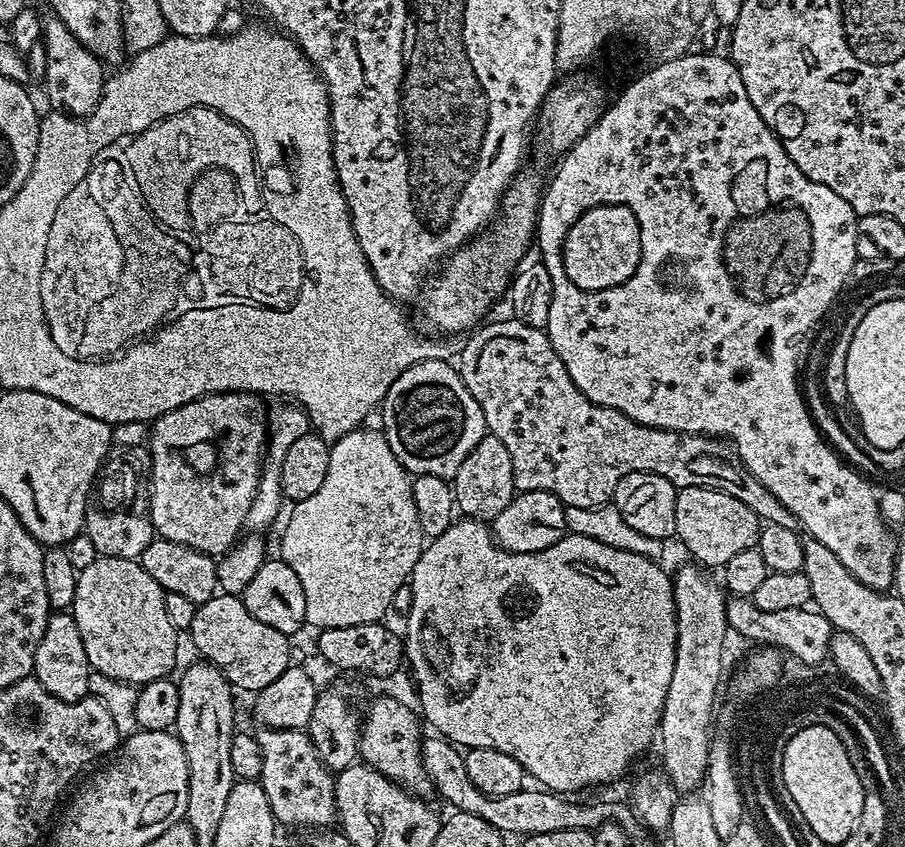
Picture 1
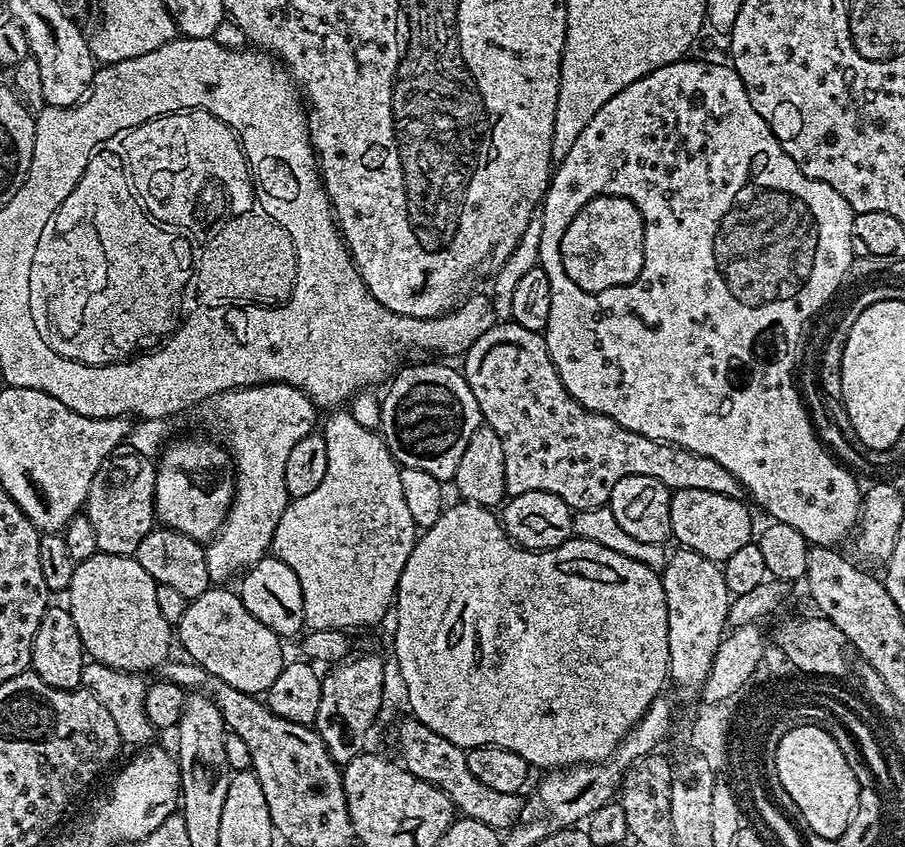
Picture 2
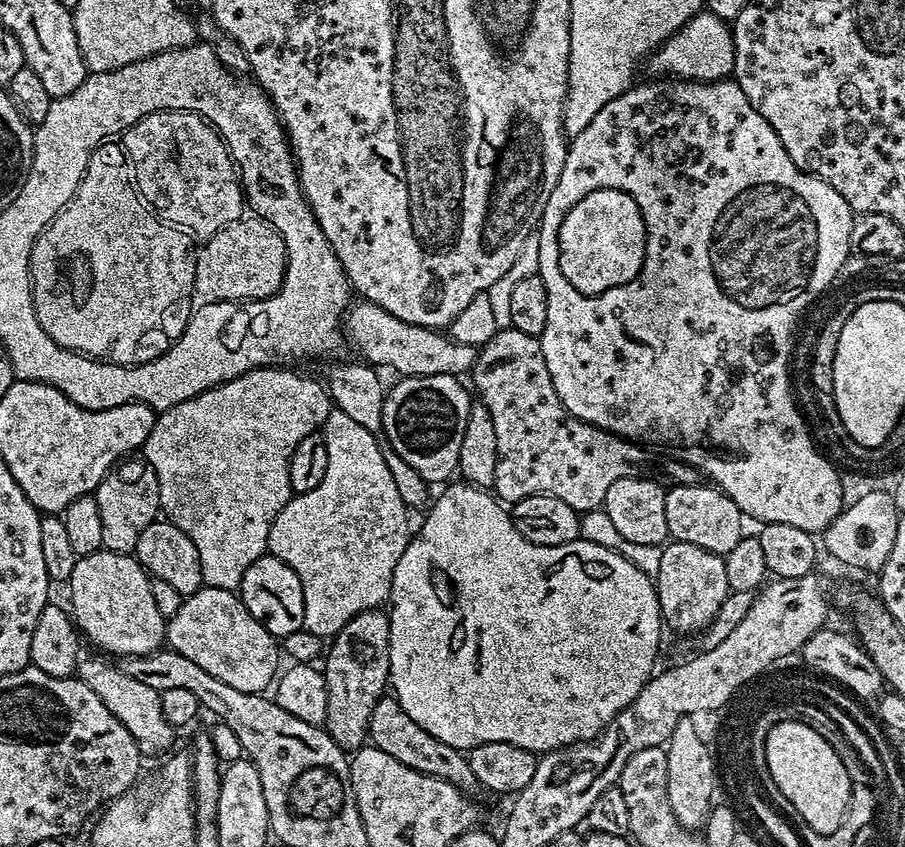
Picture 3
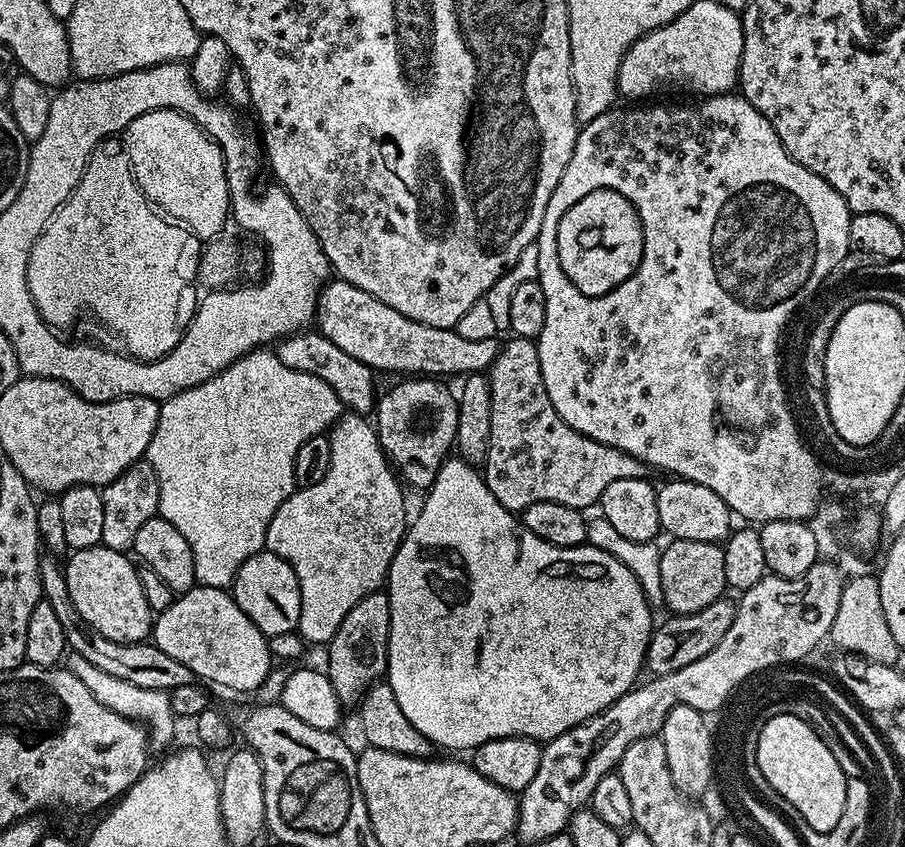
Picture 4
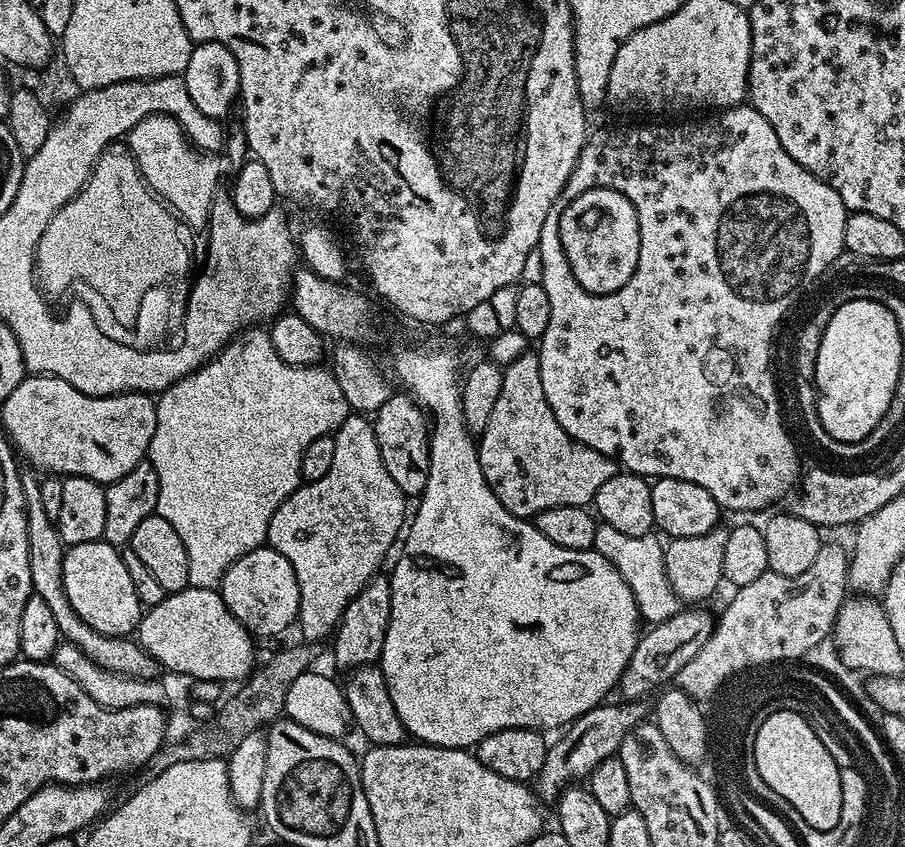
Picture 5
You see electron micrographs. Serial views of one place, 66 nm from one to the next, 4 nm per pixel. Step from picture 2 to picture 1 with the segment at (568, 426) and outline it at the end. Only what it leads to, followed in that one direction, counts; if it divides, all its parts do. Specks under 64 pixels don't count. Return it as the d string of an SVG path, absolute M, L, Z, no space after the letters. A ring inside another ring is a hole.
M496 318L492 322L493 324L485 323L483 326L477 327L467 337L469 340L465 339L463 341L458 357L458 371L462 382L466 386L466 390L470 390L474 402L478 402L478 406L482 410L485 429L494 438L498 438L498 442L502 442L502 446L506 446L506 450L510 453L510 462L514 462L514 482L516 483L517 493L546 490L550 494L557 496L567 507L582 506L583 508L593 508L611 501L618 482L622 482L622 478L626 478L626 474L634 474L635 472L658 474L662 478L666 478L666 482L670 482L677 490L682 488L717 488L719 492L725 492L734 498L738 498L738 502L746 502L746 506L750 506L750 510L754 510L754 514L760 517L761 521L777 524L778 526L786 526L787 528L797 527L794 514L790 514L790 510L786 510L786 506L782 506L778 502L778 498L774 498L774 494L770 494L770 490L766 490L766 486L762 486L762 482L758 482L748 472L743 463L733 455L729 445L723 439L714 436L699 436L693 432L675 432L674 430L651 428L645 424L634 422L634 418L630 418L618 410L610 410L606 406L598 406L594 402L590 402L590 398L586 398L586 394L582 394L582 390L578 390L578 386L574 386L570 374L566 374L566 366L562 362L562 358L558 358L558 354L554 350L554 346L550 342L545 329L526 326L522 321L515 318Z

